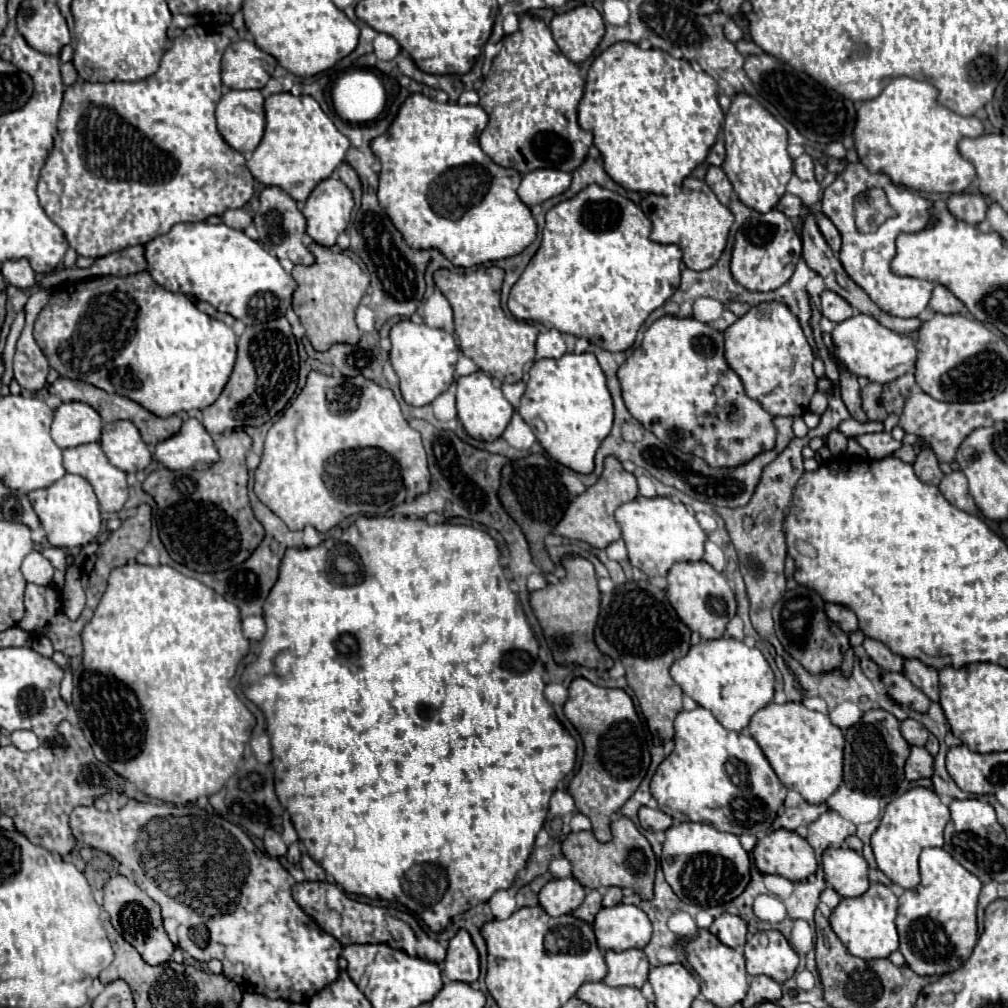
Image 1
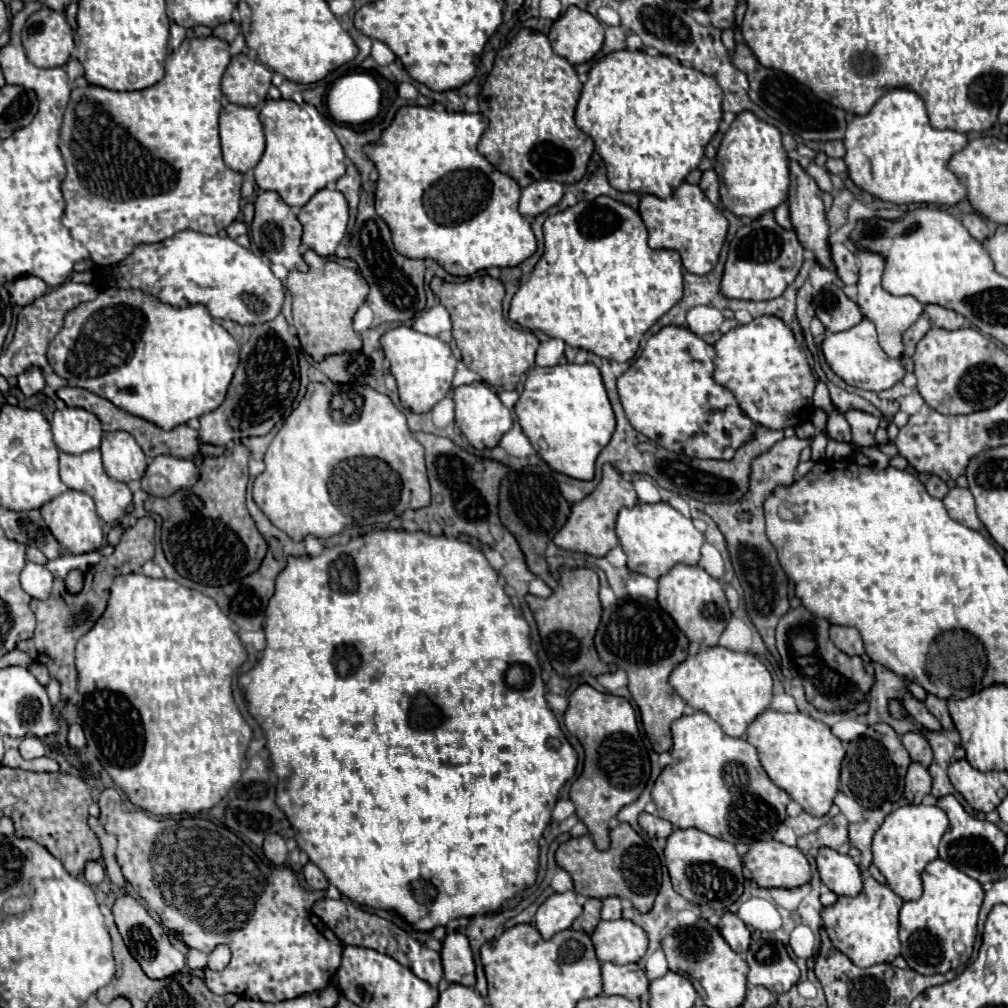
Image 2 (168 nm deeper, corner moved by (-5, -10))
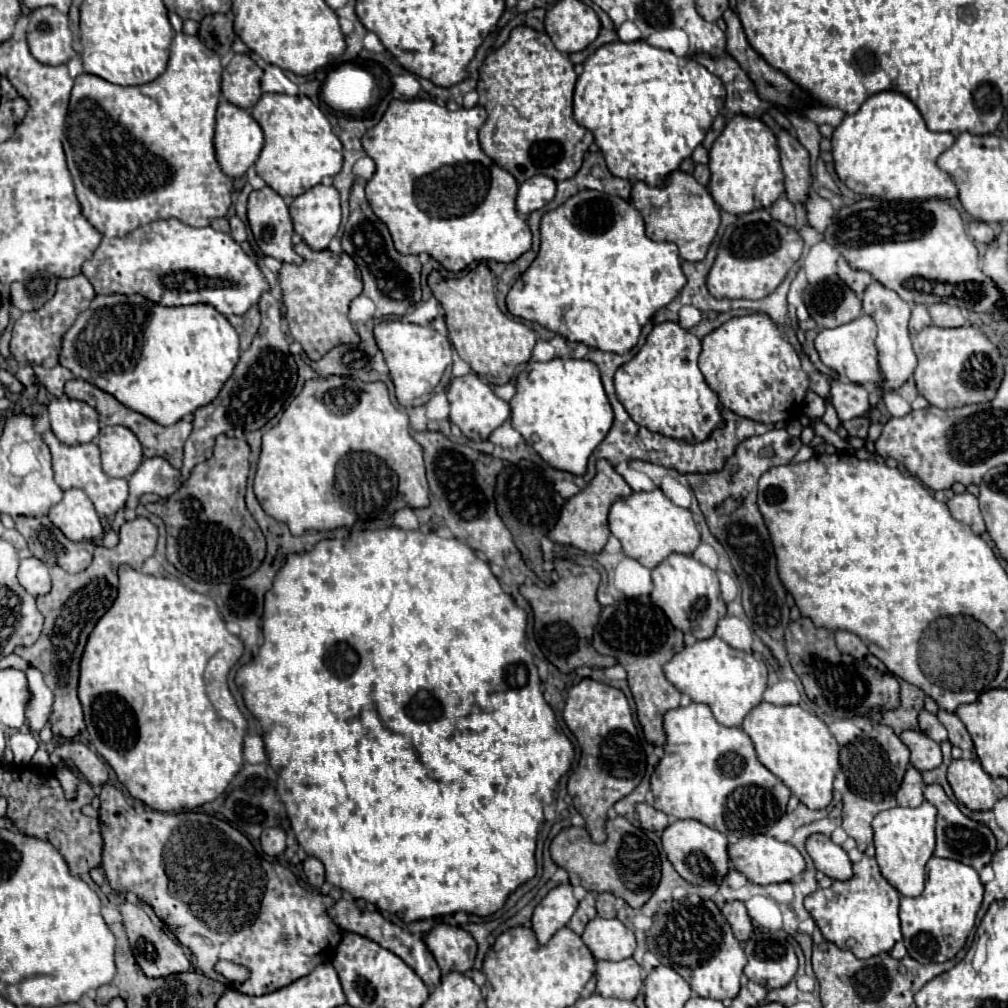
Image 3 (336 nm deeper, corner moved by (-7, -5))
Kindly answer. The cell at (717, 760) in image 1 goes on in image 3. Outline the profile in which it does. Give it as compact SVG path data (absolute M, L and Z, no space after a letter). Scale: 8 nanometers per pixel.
M690 703L688 707L668 711L664 715L664 731L666 755L660 759L652 775L652 793L656 797L654 807L658 811L664 811L674 819L696 819L728 837L768 833L786 813L790 789L758 761L752 739L742 729L720 725L708 705Z

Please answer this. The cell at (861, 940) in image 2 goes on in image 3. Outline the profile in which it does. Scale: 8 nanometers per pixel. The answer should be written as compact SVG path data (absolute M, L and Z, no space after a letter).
M864 855L854 863L854 877L850 881L834 881L828 889L818 889L804 901L808 913L814 917L824 939L840 949L852 951L858 959L890 951L902 939L898 905L900 893L882 877L876 859Z

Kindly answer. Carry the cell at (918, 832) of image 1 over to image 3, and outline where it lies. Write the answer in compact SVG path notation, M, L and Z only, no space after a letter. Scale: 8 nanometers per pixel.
M924 801L920 807L894 807L882 811L872 821L874 829L874 847L876 847L876 861L884 879L906 897L916 897L924 889L926 879L926 861L934 855L936 847L936 807Z

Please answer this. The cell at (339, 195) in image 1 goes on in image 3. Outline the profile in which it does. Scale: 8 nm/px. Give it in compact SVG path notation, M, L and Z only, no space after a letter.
M314 185L294 199L290 215L294 219L294 231L312 249L328 249L328 243L338 233L342 221L340 193L336 187Z

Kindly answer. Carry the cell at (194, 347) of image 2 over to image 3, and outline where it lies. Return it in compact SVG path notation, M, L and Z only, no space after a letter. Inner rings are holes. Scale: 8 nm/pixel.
M96 295L86 311L82 311L74 325L62 335L60 349L60 365L70 369L76 377L96 385L98 389L116 397L128 409L146 415L148 419L160 425L174 425L186 413L194 413L196 409L212 403L222 385L232 375L238 355L240 343L234 327L228 323L224 315L220 315L212 305L188 305L188 307L164 307L142 295ZM120 303L128 303L128 307L148 307L148 327L144 327L144 351L140 351L140 359L136 359L136 367L132 371L108 371L108 375L100 375L100 371L88 371L84 363L76 363L76 351L72 351L72 343L76 343L76 331L88 323L88 315L96 311L96 307L120 307Z

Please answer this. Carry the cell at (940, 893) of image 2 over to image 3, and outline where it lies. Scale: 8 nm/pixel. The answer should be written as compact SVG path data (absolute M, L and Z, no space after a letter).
M932 855L928 861L928 879L922 895L900 899L902 935L908 955L920 963L944 963L954 959L964 947L968 933L976 923L976 913L982 903L984 885L978 873L954 859Z

